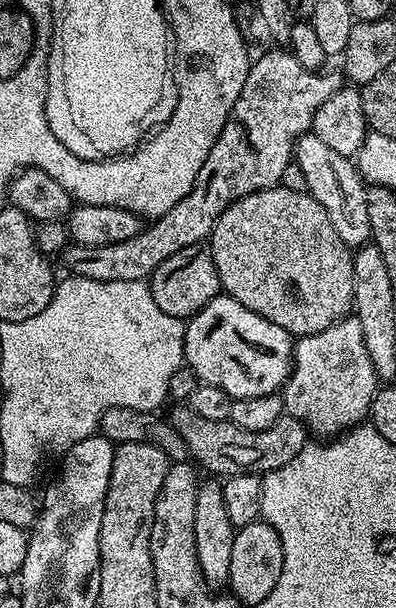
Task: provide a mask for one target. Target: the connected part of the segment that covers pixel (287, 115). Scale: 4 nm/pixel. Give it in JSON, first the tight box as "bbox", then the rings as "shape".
{"bbox":[63,50,343,282],"shape":[[[288,50],[262,51],[261,57],[249,65],[247,82],[235,98],[231,114],[211,146],[195,186],[167,214],[156,217],[150,226],[142,227],[135,238],[111,246],[83,246],[73,244],[63,252],[68,271],[75,276],[86,276],[99,282],[148,281],[159,262],[171,258],[183,250],[183,246],[195,246],[208,241],[215,222],[239,198],[255,194],[259,190],[275,188],[281,184],[283,170],[294,159],[297,139],[313,127],[315,110],[331,98],[343,86],[340,71],[314,70],[302,66]]]}

